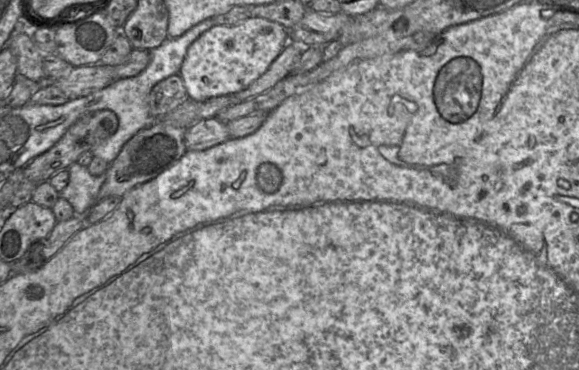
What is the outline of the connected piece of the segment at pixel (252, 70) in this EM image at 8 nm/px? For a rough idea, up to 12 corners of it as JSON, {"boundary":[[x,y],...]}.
{"boundary":[[261,17],[215,25],[179,75],[195,101],[232,95],[289,41]]}

